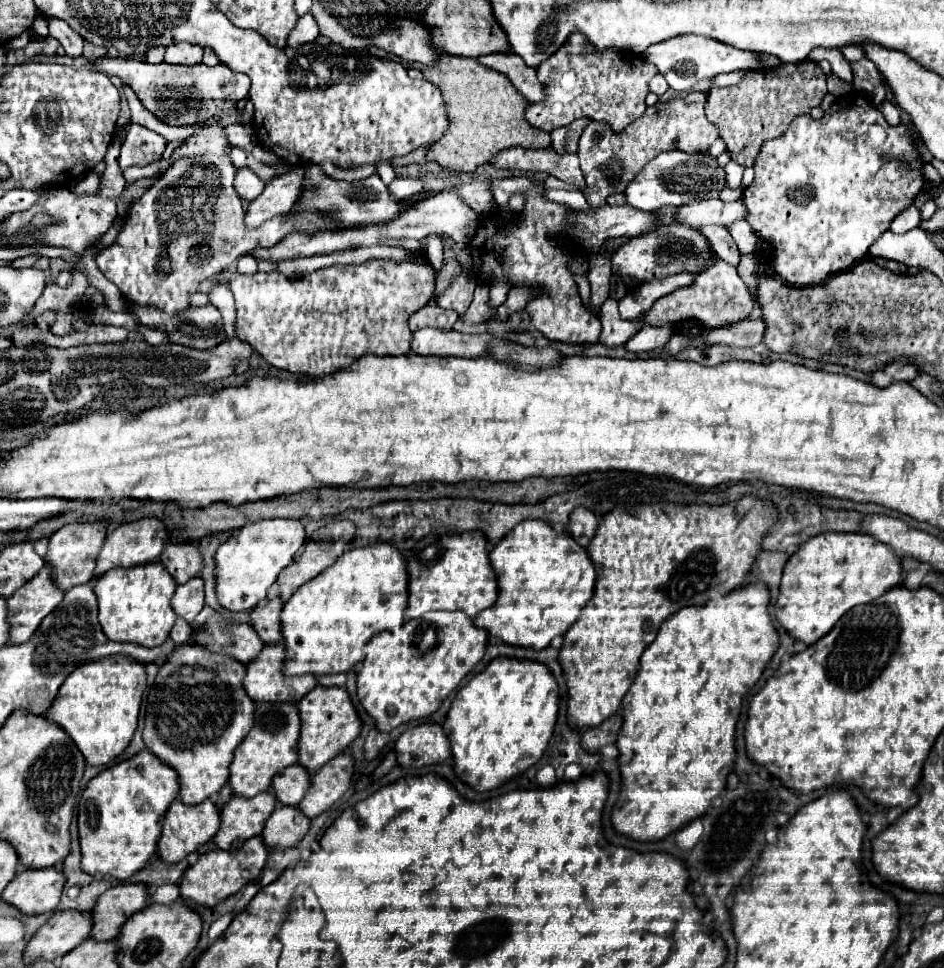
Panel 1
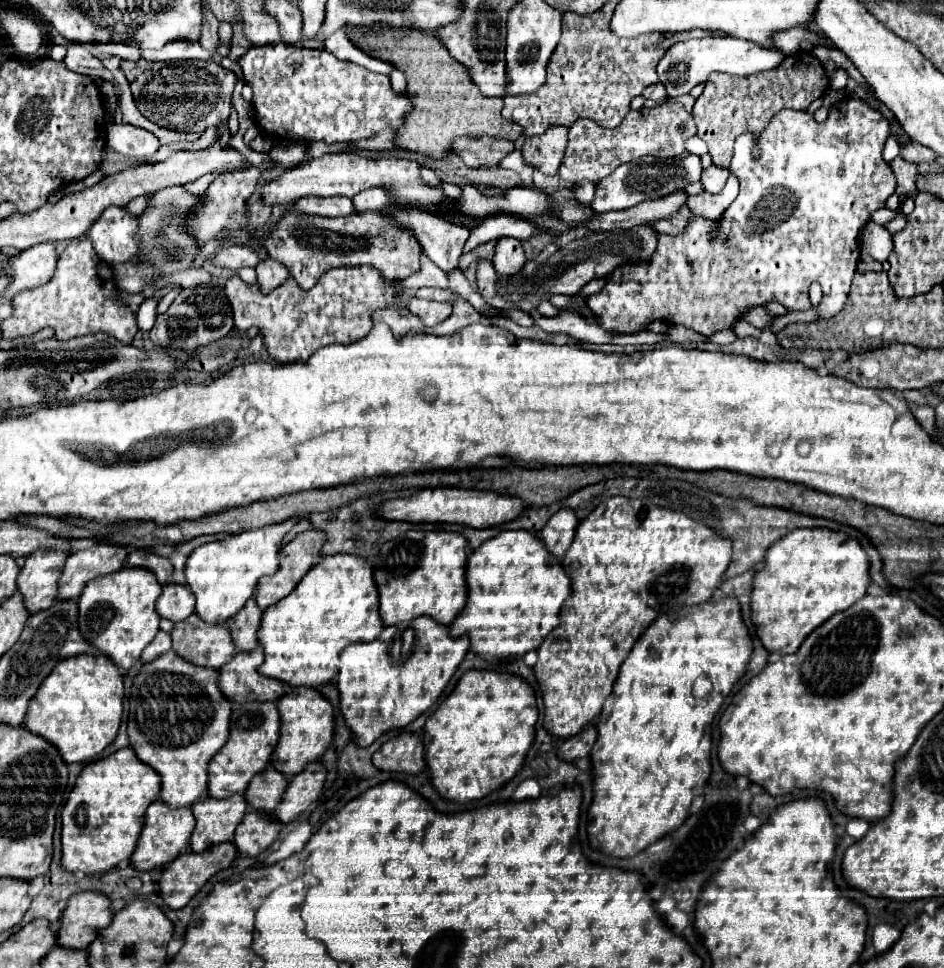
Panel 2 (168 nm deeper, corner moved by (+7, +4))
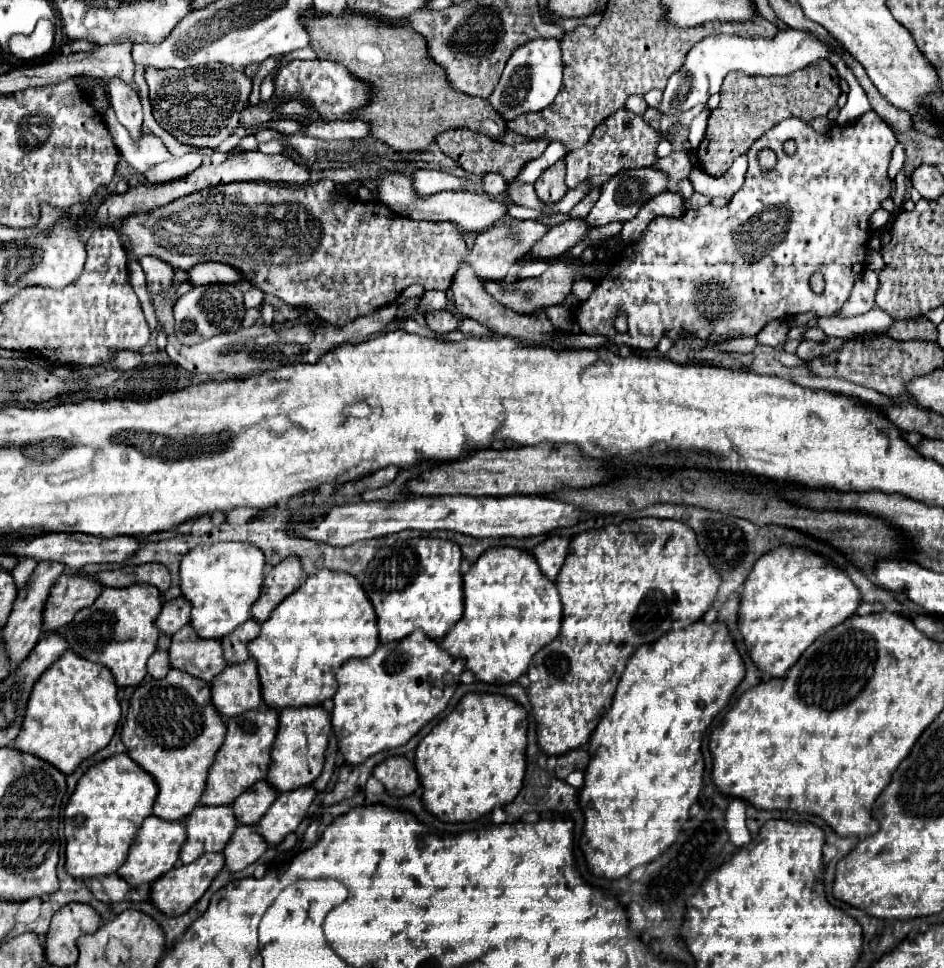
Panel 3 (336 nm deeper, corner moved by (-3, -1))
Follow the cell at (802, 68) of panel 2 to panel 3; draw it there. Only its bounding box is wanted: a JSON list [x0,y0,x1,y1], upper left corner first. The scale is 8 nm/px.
[696,60,840,176]

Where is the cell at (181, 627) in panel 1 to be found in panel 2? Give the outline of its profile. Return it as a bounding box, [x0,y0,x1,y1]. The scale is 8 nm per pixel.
[140,631,172,663]

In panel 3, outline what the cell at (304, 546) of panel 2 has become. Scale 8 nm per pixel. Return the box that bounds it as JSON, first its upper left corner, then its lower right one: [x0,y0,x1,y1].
[252,556,306,622]

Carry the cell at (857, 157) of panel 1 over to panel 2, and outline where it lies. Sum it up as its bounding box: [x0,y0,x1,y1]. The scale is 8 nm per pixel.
[588,97,896,337]

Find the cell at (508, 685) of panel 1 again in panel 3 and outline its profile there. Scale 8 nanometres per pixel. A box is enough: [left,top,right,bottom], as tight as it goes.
[416,694,528,822]

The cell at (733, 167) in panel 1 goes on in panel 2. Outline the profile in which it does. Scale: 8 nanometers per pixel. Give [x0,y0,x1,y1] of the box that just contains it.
[700,165,730,193]

